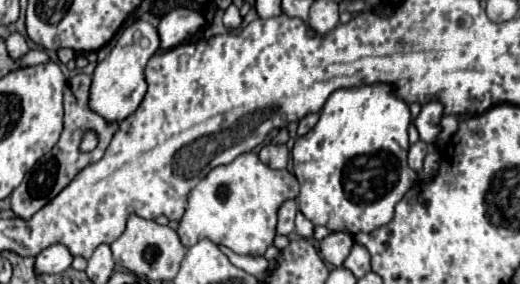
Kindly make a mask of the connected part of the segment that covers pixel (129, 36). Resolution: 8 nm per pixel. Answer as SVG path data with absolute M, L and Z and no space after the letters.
M137 20L131 26L127 26L121 32L111 54L103 62L99 62L93 72L91 100L89 100L91 110L101 114L105 120L123 120L129 114L133 114L147 92L145 74L143 74L145 64L159 50L159 44L161 44L161 40L159 40L157 28L153 24L149 24L145 20Z

